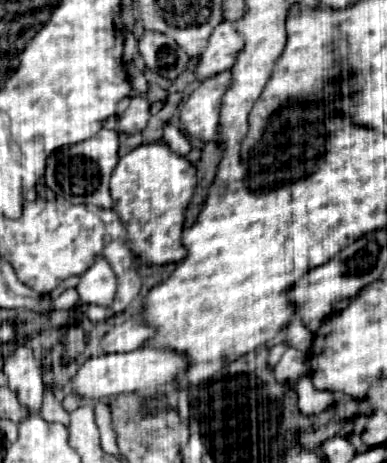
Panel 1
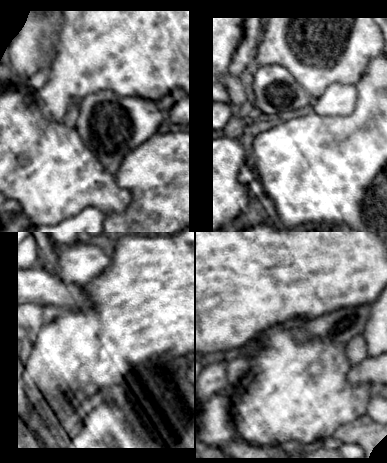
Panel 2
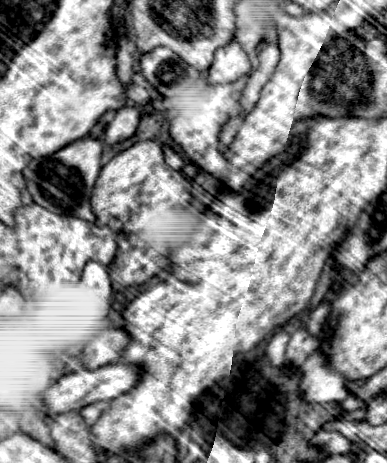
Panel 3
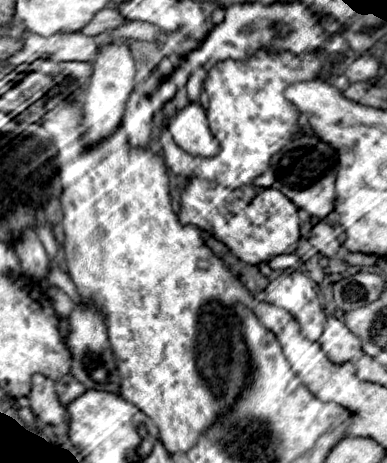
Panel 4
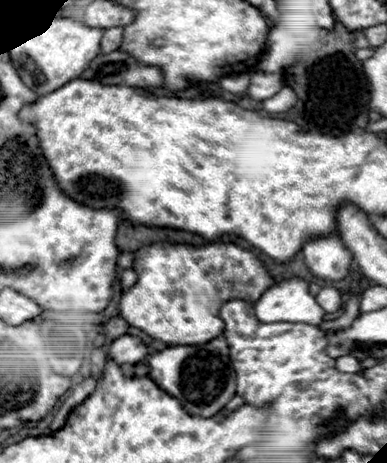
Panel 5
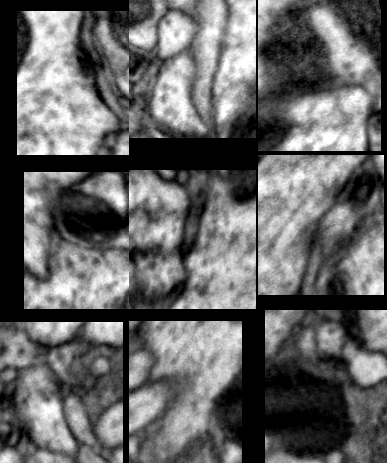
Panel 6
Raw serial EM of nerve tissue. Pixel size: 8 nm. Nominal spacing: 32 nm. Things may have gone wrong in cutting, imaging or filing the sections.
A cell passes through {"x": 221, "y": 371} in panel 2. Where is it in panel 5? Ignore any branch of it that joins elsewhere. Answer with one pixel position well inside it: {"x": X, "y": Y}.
{"x": 263, "y": 85}

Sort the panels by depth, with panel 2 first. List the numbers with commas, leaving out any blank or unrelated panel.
2, 5, 3, 6, 4, 1

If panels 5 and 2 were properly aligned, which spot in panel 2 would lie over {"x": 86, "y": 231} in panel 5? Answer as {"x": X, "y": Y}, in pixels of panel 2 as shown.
{"x": 305, "y": 196}

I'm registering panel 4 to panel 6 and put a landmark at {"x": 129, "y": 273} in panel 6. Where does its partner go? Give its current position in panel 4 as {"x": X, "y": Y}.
{"x": 219, "y": 177}

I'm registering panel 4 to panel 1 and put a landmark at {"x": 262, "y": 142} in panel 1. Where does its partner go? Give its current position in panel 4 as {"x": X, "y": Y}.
{"x": 243, "y": 336}

